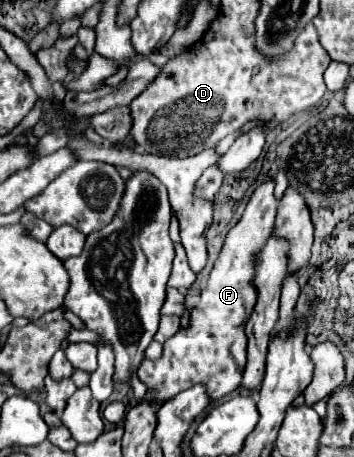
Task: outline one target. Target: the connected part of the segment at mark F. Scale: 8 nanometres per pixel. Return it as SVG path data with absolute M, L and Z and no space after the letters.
M275 179L259 183L253 191L243 217L227 233L223 251L215 261L207 287L201 291L201 301L189 315L189 325L181 327L173 337L163 343L159 359L141 361L137 375L151 391L153 401L169 401L179 391L189 389L195 383L205 383L213 401L223 399L241 385L245 361L247 361L247 337L245 323L253 311L257 291L253 287L253 257L263 249L269 233L273 233L277 217Z

